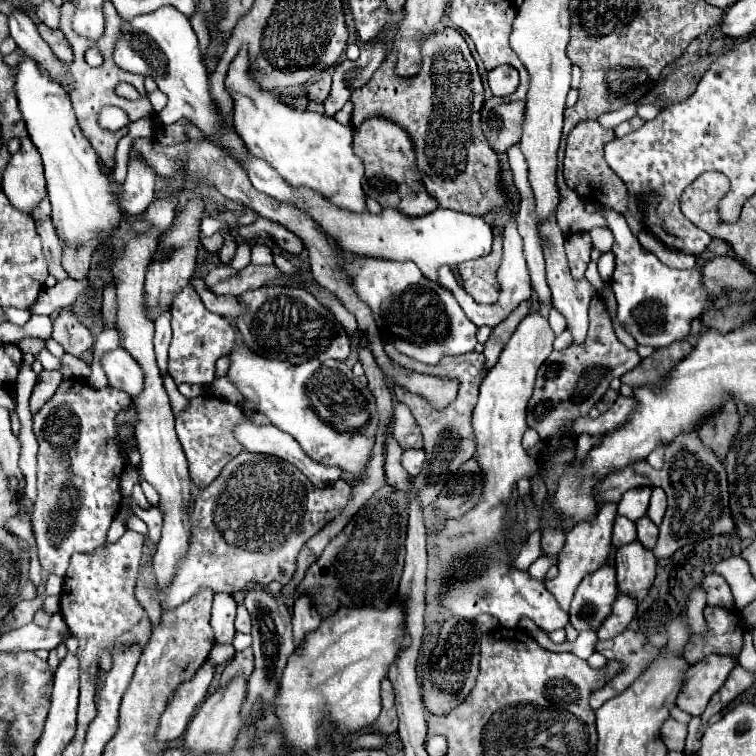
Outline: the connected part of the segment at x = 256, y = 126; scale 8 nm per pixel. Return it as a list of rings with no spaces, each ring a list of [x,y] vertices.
[[[245,46],[229,64],[225,80],[233,100],[233,126],[255,156],[273,164],[291,186],[309,186],[315,192],[331,194],[327,196],[331,204],[351,212],[367,210],[361,190],[363,162],[353,152],[353,130],[349,126],[319,112],[291,108],[277,92],[263,90],[249,76],[249,52]]]

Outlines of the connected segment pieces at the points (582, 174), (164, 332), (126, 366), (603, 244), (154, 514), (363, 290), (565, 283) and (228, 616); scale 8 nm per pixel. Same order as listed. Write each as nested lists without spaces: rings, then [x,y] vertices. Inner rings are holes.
[[[581,120],[567,138],[567,150],[565,150],[565,166],[563,166],[563,176],[565,182],[571,190],[575,190],[579,194],[579,198],[585,204],[597,204],[597,206],[605,206],[611,208],[619,214],[623,214],[627,218],[627,224],[631,228],[631,232],[637,236],[643,226],[639,224],[639,220],[631,214],[631,210],[627,208],[627,188],[623,184],[623,180],[607,166],[605,158],[603,158],[603,146],[615,138],[611,128],[601,126],[597,120]]]
[[[163,312],[157,322],[155,322],[155,356],[157,356],[157,366],[161,370],[161,376],[167,374],[167,350],[171,342],[171,312]]]
[[[115,348],[113,352],[107,352],[101,364],[109,378],[109,386],[131,394],[131,398],[143,392],[143,370],[127,350]]]
[[[593,228],[591,238],[593,238],[593,246],[601,252],[611,250],[613,246],[613,232],[609,228]]]
[[[127,498],[125,504],[129,506],[129,510],[139,516],[147,526],[149,526],[149,540],[153,540],[157,544],[159,536],[161,536],[161,524],[163,524],[163,518],[161,518],[161,512],[157,506],[153,508],[139,508],[137,502],[133,498]]]
[[[339,250],[339,254],[343,256],[343,270],[351,276],[353,286],[359,294],[359,298],[363,302],[369,304],[369,308],[373,310],[375,322],[379,326],[379,332],[383,336],[385,342],[393,342],[395,346],[401,346],[405,342],[413,344],[413,354],[409,352],[411,358],[425,362],[425,364],[437,364],[439,358],[443,356],[457,356],[457,354],[467,354],[475,348],[477,340],[475,340],[475,332],[477,326],[463,314],[463,310],[459,308],[457,300],[451,296],[449,290],[441,288],[439,284],[431,284],[415,264],[411,262],[387,262],[387,260],[375,260],[375,258],[361,258],[361,256],[351,256],[351,254],[343,254],[343,250]]]
[[[555,216],[547,218],[545,222],[539,224],[539,232],[543,236],[543,254],[545,254],[545,262],[547,262],[547,284],[549,284],[549,290],[551,290],[551,298],[553,298],[553,306],[565,316],[567,320],[567,328],[573,332],[573,340],[579,344],[585,340],[587,336],[587,326],[589,326],[589,318],[587,318],[587,310],[589,310],[589,302],[591,302],[591,296],[595,294],[595,286],[589,284],[585,278],[581,280],[575,280],[569,272],[569,266],[567,266],[567,258],[565,258],[565,250],[563,250],[563,242],[565,242],[565,236],[561,232],[561,228],[557,226],[557,220]]]
[[[215,594],[213,616],[211,616],[211,626],[215,630],[215,642],[219,642],[219,644],[231,644],[233,642],[235,608],[237,608],[237,604],[229,594]]]

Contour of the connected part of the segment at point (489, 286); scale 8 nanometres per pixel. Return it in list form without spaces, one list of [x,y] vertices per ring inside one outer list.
[[[501,236],[493,238],[493,250],[479,258],[479,260],[469,260],[457,266],[457,274],[461,278],[461,284],[469,296],[477,304],[495,304],[499,298],[499,282],[497,282],[497,270],[501,264],[501,246],[503,240]]]

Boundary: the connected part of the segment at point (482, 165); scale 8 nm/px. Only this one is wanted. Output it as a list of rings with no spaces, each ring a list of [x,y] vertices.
[[[445,28],[437,32],[437,36],[423,40],[421,56],[423,56],[423,64],[417,78],[399,78],[395,74],[397,58],[391,56],[391,62],[383,62],[379,66],[379,72],[375,72],[365,86],[357,88],[351,94],[351,102],[355,106],[352,112],[353,126],[357,128],[361,120],[365,120],[367,116],[377,116],[377,114],[383,114],[391,118],[393,122],[399,122],[399,126],[403,126],[413,138],[413,144],[417,148],[415,150],[417,164],[423,174],[425,188],[429,188],[429,194],[435,196],[439,206],[483,216],[485,212],[503,206],[507,196],[501,192],[501,186],[499,186],[497,154],[485,140],[481,132],[481,124],[479,124],[479,116],[481,116],[479,112],[483,106],[483,84],[477,72],[477,64],[471,56],[471,50],[465,38],[455,28]]]

